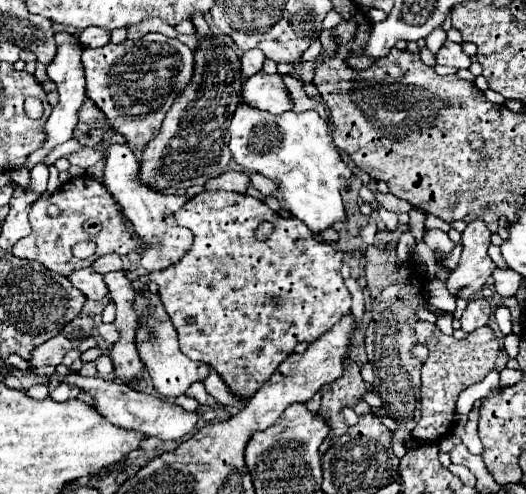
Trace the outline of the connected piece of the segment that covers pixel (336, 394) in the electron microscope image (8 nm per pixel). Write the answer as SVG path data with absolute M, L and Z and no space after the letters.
M346 359L346 365L344 365L344 373L342 377L338 377L338 381L332 381L330 385L324 385L320 389L322 393L322 405L320 405L320 411L318 415L326 421L326 425L330 427L330 433L326 437L326 443L320 445L320 451L324 453L340 435L346 433L348 425L346 421L340 417L340 409L344 405L348 407L354 407L354 403L358 399L362 399L366 391L366 383L362 381L360 377L360 367L352 361L352 359Z

